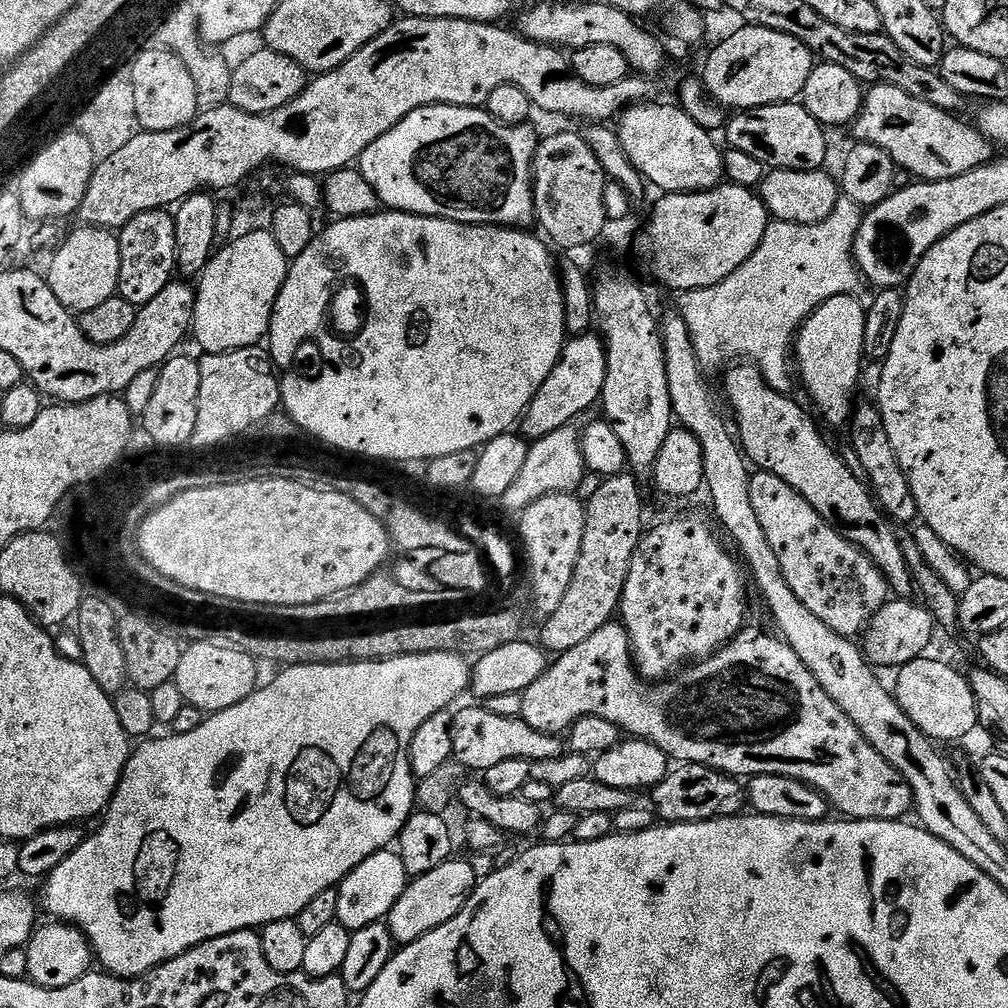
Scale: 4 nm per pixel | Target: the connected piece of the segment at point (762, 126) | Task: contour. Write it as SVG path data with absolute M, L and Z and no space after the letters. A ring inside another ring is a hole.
M803 103L763 105L760 108L740 110L727 121L728 148L743 150L762 162L765 169L806 170L819 172L828 160L828 136L824 125L819 124Z

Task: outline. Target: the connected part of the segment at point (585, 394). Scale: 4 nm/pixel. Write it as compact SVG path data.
M596 334L572 336L565 343L554 370L550 370L550 378L542 382L538 394L524 413L518 428L519 435L531 442L546 438L546 434L554 434L554 430L559 428L569 427L587 408L592 408L595 404L597 407L604 395L605 382L606 350L603 339Z

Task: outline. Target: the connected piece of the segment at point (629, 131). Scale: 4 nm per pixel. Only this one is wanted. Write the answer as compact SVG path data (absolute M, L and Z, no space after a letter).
M641 102L631 105L624 109L618 117L618 131L620 133L620 142L622 150L626 152L626 158L630 158L630 162L634 166L634 170L638 170L640 175L644 177L649 185L652 184L656 188L661 188L661 193L670 192L707 192L708 189L717 187L725 179L724 175L724 152L715 144L713 133L707 132L702 126L698 126L698 122L694 122L694 118L690 118L690 114L686 114L683 108L672 104L656 104L657 102Z

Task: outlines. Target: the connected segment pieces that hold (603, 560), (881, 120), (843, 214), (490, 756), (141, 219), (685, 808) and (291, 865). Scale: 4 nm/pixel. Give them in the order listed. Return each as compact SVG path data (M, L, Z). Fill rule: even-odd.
M631 474L609 476L601 479L592 497L587 497L584 513L586 514L586 530L582 534L582 550L578 554L578 566L574 566L574 578L570 578L570 586L566 586L566 595L554 610L543 621L540 628L539 643L545 652L559 654L566 650L574 650L594 630L602 630L602 626L613 623L620 607L622 590L626 586L626 574L630 574L630 558L634 558L634 550L641 536L646 531L644 524L644 496L640 493L641 481Z
M873 84L864 93L864 105L860 108L854 121L855 139L861 144L873 144L878 150L886 150L901 173L909 172L912 178L920 182L930 180L949 180L962 174L970 174L970 170L978 170L978 166L986 166L994 158L994 145L976 129L975 123L968 124L959 115L938 110L938 106L930 106L919 98L906 94L906 90L898 90L898 86L889 84Z
M842 198L836 203L830 216L817 224L791 224L781 220L769 223L758 250L754 250L754 254L750 254L750 258L746 258L746 262L742 262L742 266L734 270L734 274L730 274L730 278L709 288L683 293L679 297L678 311L692 335L696 358L701 368L723 369L741 360L755 364L756 369L764 375L764 381L774 390L785 394L793 391L791 388L794 376L793 373L792 376L788 373L788 364L790 368L790 353L794 348L796 333L810 318L810 314L814 314L814 310L822 306L822 302L835 296L856 296L860 284L862 285L860 270L852 255L852 247L856 241L854 220L852 224L855 212L858 212L858 205L850 199ZM719 335L768 336L768 340L720 340Z
M484 706L476 707L478 708L464 708L452 717L454 734L452 758L467 768L469 773L483 774L490 770L490 766L498 766L498 762L510 762L510 758L533 761L565 755L566 744L559 735L534 730L526 726L526 722L519 716L500 717Z
M155 208L130 218L130 222L126 222L119 229L122 270L116 290L123 300L137 309L158 298L158 294L162 294L162 290L166 290L166 286L173 283L176 272L175 221L175 215L171 211Z
M680 764L673 767L668 775L651 789L650 796L657 814L660 815L659 819L669 824L689 824L738 816L746 808L746 788L739 779L701 764Z
M459 652L357 660L354 664L293 664L277 671L270 686L257 687L250 698L238 702L238 706L230 706L230 710L211 713L198 730L190 734L167 734L161 740L149 739L148 748L140 748L137 752L135 749L129 755L120 784L102 813L100 829L93 836L85 835L74 854L43 877L43 911L45 908L53 921L79 928L92 945L99 967L111 975L125 978L148 976L167 960L189 952L202 942L235 932L259 930L270 922L295 920L317 894L322 894L322 890L336 888L348 877L350 870L362 866L370 854L383 852L399 841L401 830L417 807L418 781L410 770L408 757L410 738L414 738L414 730L418 730L426 718L451 709L456 696L467 693L469 688L470 664Z

